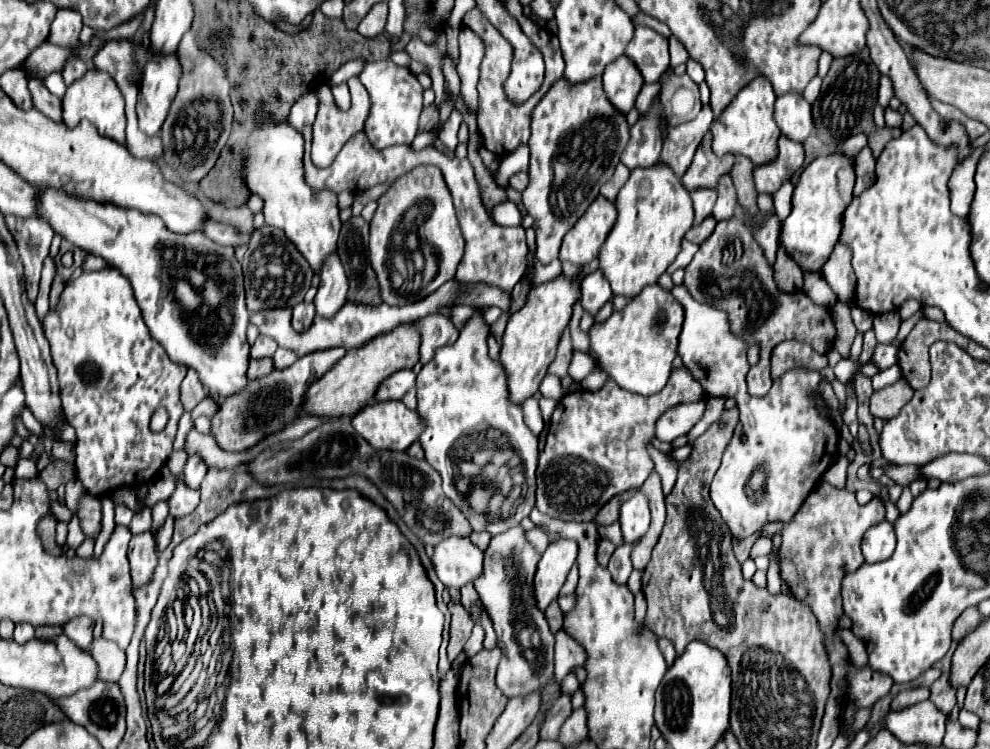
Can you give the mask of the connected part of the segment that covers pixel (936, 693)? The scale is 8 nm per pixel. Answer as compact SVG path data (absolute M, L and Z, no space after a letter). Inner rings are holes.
M949 673L943 674L939 680L935 680L935 684L931 686L931 702L943 712L949 714L951 708L957 704L956 689L949 682Z

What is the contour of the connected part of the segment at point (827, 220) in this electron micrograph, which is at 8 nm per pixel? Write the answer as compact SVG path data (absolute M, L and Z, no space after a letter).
M829 154L813 160L801 174L795 192L793 192L793 210L781 226L781 244L787 254L797 260L801 268L809 272L819 272L839 242L843 228L843 212L847 204L853 200L853 184L855 184L855 164L851 156L845 154Z

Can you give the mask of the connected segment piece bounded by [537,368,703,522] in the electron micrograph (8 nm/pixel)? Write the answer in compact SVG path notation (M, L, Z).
M681 368L673 370L667 386L645 398L639 394L631 394L623 388L619 388L613 380L607 380L597 392L569 392L565 394L549 424L547 432L547 446L543 448L539 456L539 466L537 466L537 510L543 514L549 514L551 518L561 518L561 520L575 520L575 522L591 522L599 508L603 508L613 496L641 488L647 476L653 472L655 464L647 452L649 442L655 438L655 422L659 420L661 414L665 414L669 408L683 404L683 402L697 402L703 400L703 392L697 380Z

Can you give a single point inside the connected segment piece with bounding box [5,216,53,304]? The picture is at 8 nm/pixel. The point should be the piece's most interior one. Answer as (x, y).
(33, 236)

